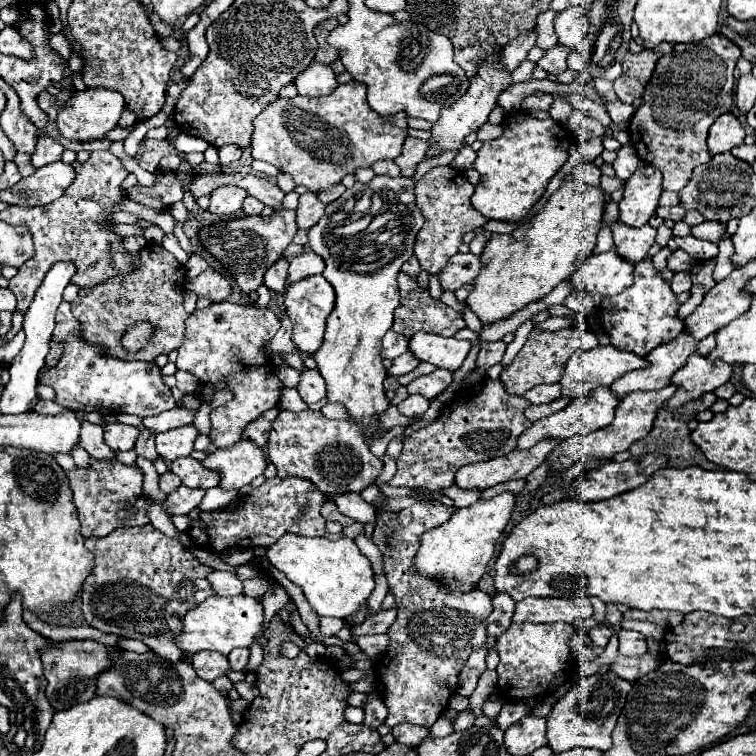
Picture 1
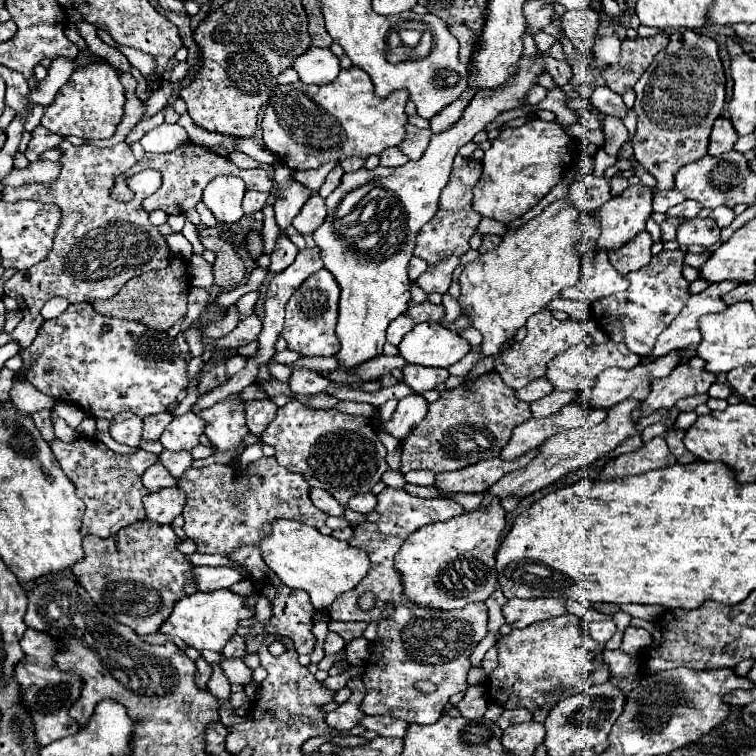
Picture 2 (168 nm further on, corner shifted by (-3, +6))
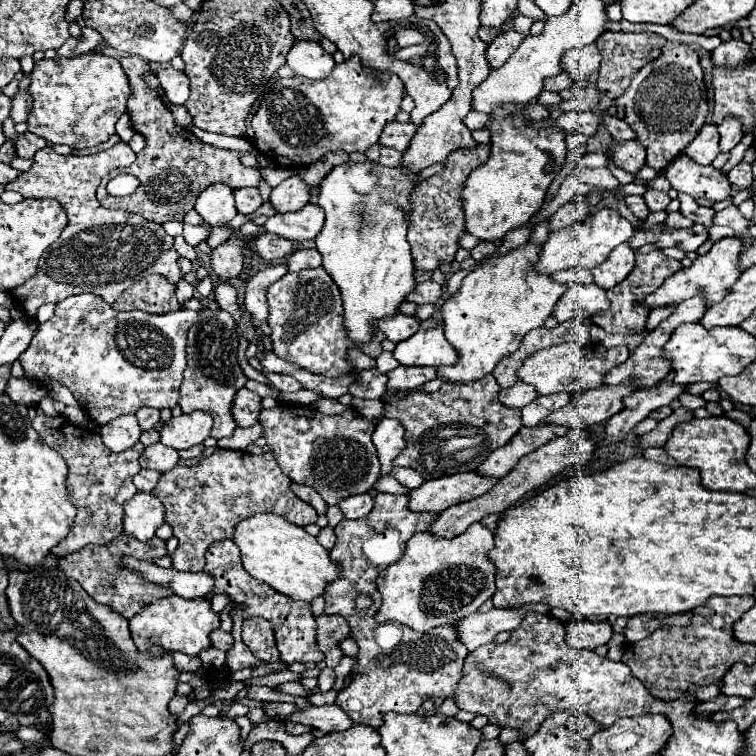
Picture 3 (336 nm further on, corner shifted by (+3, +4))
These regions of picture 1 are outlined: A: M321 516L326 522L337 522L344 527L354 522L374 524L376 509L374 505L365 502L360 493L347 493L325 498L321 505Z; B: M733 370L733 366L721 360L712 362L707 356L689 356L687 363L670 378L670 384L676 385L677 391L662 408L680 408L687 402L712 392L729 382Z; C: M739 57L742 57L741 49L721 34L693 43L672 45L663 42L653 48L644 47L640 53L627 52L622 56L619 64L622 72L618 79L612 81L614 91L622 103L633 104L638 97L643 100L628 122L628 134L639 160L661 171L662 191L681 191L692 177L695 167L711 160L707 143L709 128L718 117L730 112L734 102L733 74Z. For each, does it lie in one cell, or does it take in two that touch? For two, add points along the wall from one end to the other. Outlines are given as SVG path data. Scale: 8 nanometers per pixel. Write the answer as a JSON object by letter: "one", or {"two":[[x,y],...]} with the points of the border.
{"A":{"two":[[334,498],[333,502],[337,508],[354,521]]},"B":"one","C":{"two":[[672,45],[671,50],[661,56],[654,64],[650,79],[644,85],[641,96]]}}

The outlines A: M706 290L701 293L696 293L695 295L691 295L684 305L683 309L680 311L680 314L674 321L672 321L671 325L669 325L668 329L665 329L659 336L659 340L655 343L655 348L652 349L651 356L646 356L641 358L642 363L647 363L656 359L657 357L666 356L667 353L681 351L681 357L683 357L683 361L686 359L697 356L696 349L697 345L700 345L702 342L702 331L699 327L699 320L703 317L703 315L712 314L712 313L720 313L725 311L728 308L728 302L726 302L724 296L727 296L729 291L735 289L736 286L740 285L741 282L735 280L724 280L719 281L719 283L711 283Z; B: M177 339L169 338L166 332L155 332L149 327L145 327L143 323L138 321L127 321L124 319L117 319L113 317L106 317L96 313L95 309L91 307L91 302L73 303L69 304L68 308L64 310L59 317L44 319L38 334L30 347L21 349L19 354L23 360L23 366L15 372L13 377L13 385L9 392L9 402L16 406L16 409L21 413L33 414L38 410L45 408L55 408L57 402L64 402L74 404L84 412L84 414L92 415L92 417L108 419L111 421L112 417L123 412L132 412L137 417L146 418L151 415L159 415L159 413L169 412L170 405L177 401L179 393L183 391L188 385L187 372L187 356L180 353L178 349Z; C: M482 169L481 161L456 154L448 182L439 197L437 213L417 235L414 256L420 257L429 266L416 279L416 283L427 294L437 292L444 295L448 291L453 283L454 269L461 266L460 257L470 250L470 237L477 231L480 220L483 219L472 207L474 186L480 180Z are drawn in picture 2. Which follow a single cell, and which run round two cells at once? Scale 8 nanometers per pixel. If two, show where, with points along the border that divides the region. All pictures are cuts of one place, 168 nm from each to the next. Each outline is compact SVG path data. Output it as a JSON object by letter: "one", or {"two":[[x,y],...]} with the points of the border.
{"A":"one","B":{"two":[[23,366],[27,369],[27,378],[41,392],[48,394],[56,402]]},"C":{"two":[[459,257],[456,255],[445,256],[429,266]]}}

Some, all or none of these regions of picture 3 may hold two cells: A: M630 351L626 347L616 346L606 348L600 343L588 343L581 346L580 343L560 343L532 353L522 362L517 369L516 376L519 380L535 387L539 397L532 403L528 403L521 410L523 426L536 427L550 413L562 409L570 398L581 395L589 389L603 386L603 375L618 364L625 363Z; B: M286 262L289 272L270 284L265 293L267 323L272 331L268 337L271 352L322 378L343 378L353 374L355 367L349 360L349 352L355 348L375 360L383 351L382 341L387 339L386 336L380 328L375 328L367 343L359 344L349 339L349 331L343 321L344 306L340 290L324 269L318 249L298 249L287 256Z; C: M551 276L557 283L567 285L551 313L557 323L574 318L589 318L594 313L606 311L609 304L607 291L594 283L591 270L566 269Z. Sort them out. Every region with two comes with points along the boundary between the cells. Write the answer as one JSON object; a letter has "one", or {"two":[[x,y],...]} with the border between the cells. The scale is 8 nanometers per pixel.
{"A":{"two":[[539,396],[559,391],[565,391],[571,396]]},"B":{"two":[[322,266],[318,265],[289,272]]},"C":"one"}

